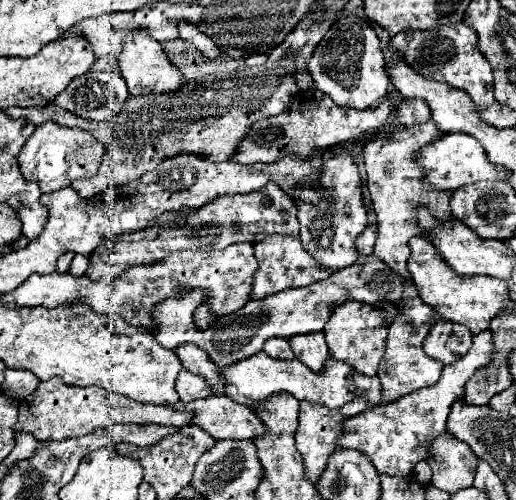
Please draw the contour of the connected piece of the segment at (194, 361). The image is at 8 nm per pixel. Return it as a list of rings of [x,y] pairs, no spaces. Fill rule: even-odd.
[[[181,344],[175,352],[185,370],[203,376],[207,380],[207,384],[211,384],[213,394],[221,394],[221,396],[225,394],[223,380],[219,380],[219,368],[209,360],[209,356],[205,352],[201,352],[195,344]]]

